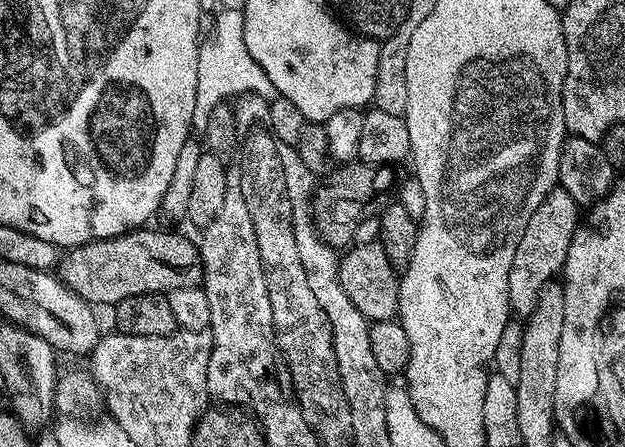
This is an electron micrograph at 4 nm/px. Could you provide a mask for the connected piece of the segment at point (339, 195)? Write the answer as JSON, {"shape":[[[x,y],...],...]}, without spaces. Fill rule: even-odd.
{"shape":[[[347,163],[340,169],[343,170],[333,174],[324,185],[322,182],[315,189],[314,197],[309,201],[309,217],[314,222],[316,233],[336,251],[342,250],[354,242],[354,231],[368,212],[367,204],[374,197],[381,196],[391,184],[393,184],[392,186],[396,184],[396,170],[391,167]]]}

